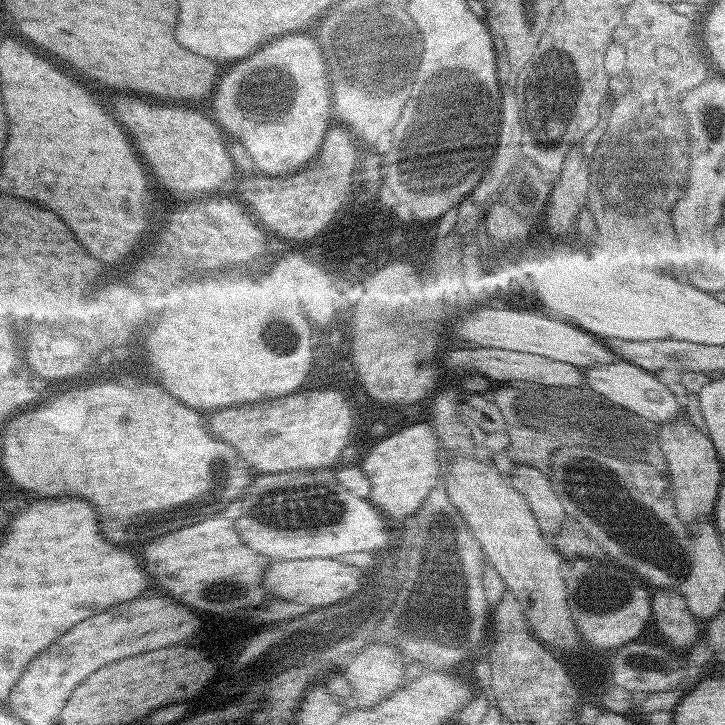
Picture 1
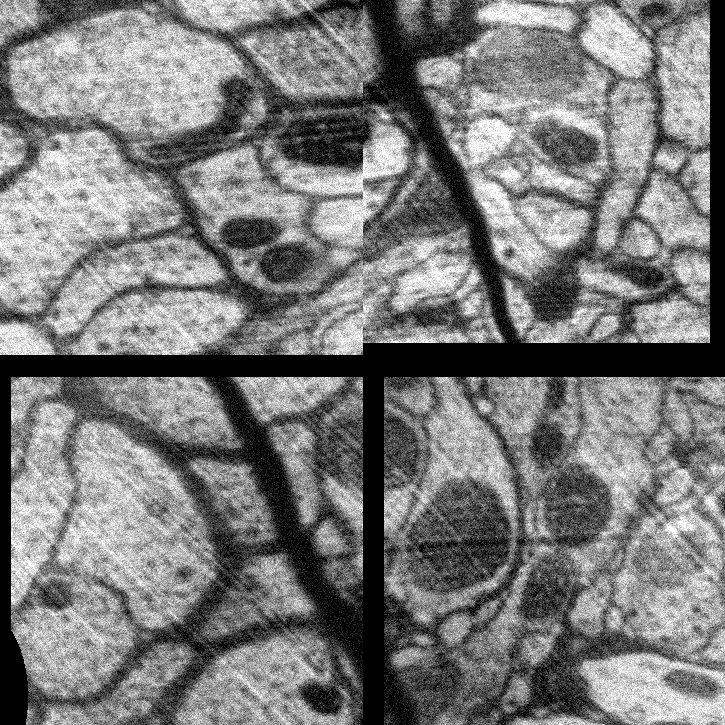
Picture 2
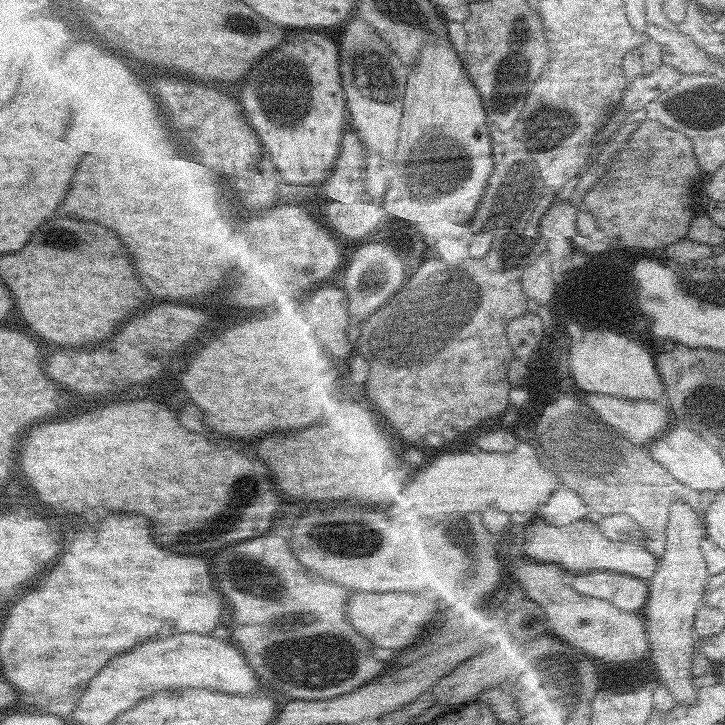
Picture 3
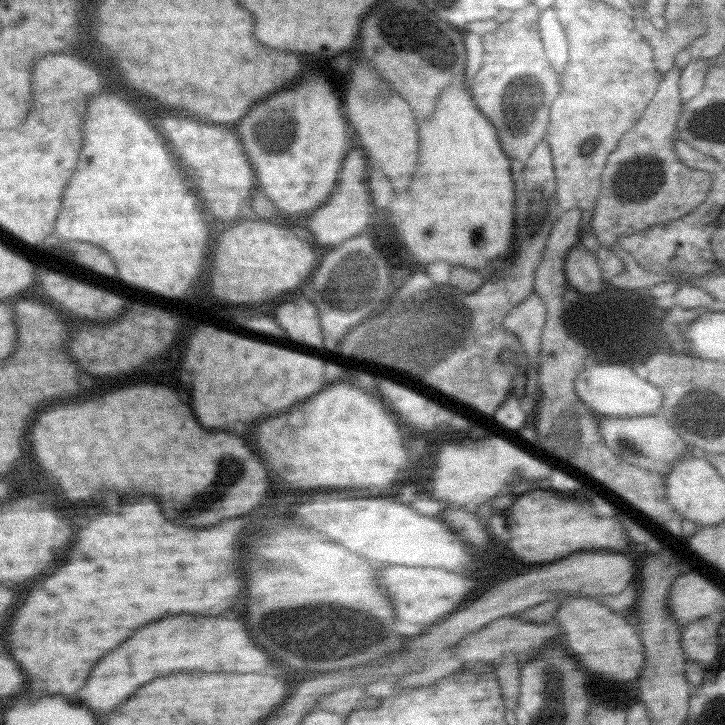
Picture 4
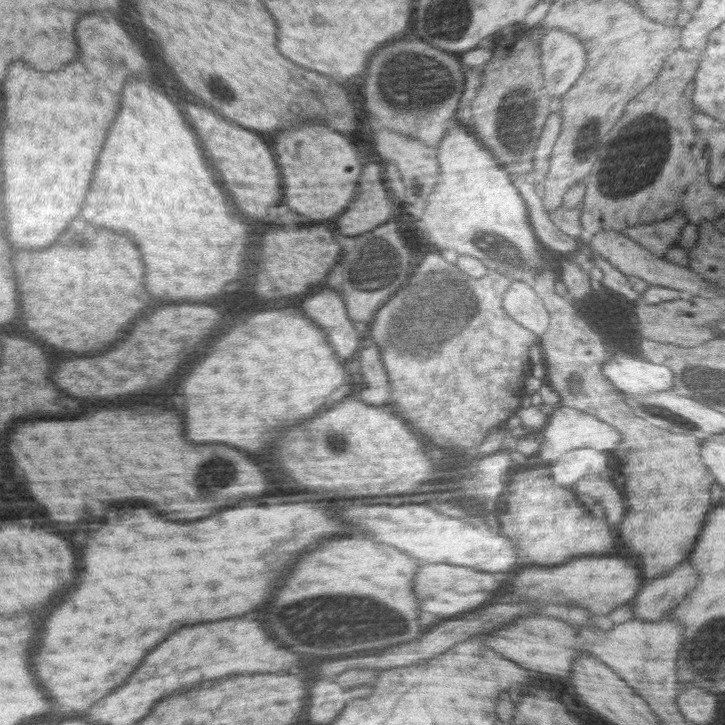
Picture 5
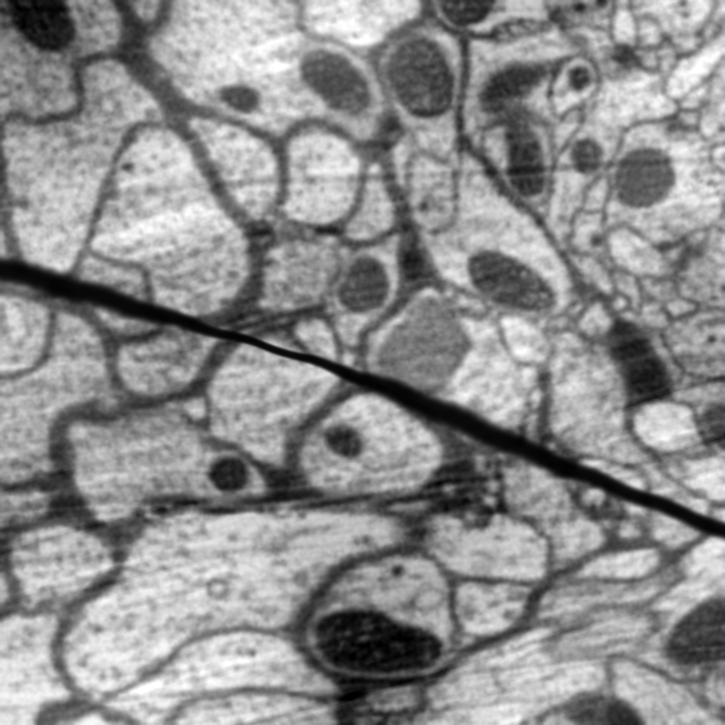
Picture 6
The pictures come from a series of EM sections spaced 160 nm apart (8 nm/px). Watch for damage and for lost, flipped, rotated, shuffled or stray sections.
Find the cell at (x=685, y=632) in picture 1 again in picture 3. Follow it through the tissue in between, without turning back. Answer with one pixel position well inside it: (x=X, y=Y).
(x=712, y=620)

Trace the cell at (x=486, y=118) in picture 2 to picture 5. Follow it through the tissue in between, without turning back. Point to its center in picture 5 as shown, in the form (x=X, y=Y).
(x=567, y=469)

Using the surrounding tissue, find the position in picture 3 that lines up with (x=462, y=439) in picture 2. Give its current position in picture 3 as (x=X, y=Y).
(x=437, y=55)

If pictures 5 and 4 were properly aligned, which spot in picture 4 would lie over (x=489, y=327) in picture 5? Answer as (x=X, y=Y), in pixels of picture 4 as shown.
(x=479, y=359)

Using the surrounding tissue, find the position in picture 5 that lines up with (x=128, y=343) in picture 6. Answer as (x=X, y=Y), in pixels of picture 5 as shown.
(x=97, y=367)

